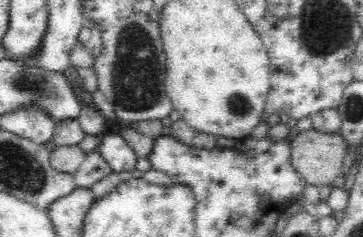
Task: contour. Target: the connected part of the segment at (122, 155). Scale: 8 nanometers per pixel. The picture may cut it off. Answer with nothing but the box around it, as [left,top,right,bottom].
[97,131,136,173]

